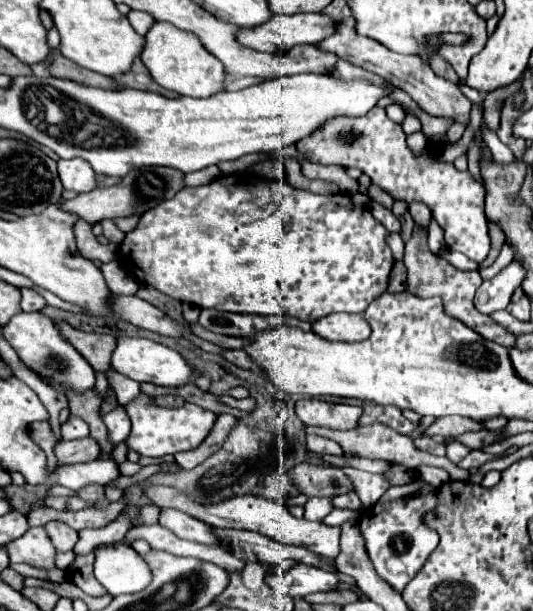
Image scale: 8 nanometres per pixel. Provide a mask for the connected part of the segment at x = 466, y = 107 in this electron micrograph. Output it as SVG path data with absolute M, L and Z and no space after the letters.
M347 17L347 19L339 19L337 21L337 31L329 37L323 39L321 43L317 43L315 47L321 47L321 51L329 51L335 53L339 59L349 61L351 65L357 65L365 71L377 73L379 77L391 81L393 85L401 87L405 93L409 93L409 97L429 115L435 117L449 117L455 123L463 123L469 125L469 111L471 111L471 101L459 91L459 87L455 83L449 83L441 77L437 77L431 67L427 67L419 57L415 55L401 55L395 51L389 51L387 47L383 47L381 43L375 43L369 37L361 37L355 33L355 19Z

